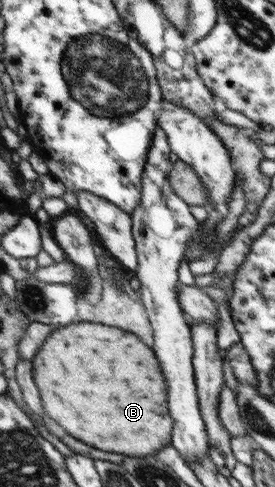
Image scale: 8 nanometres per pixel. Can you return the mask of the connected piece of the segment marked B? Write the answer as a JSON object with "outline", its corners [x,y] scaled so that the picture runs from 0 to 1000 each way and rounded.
{"outline":[[[287,661],[287,665],[251,665],[236,674],[193,678],[185,690],[164,698],[164,706],[135,719],[127,735],[120,735],[120,780],[127,793],[149,805],[149,821],[164,834],[164,846],[229,879],[244,879],[244,887],[258,887],[258,895],[273,895],[280,903],[302,903],[309,912],[331,912],[338,920],[382,924],[382,928],[425,928],[425,932],[476,932],[476,936],[535,936],[567,934],[585,916],[600,916],[607,908],[622,908],[622,875],[629,862],[607,846],[607,797],[600,797],[600,776],[585,768],[585,756],[571,760],[571,735],[556,727],[556,719],[542,710],[520,706],[513,715],[513,698],[491,686],[447,682],[433,674],[396,674],[382,665],[331,665],[331,661]]]}

